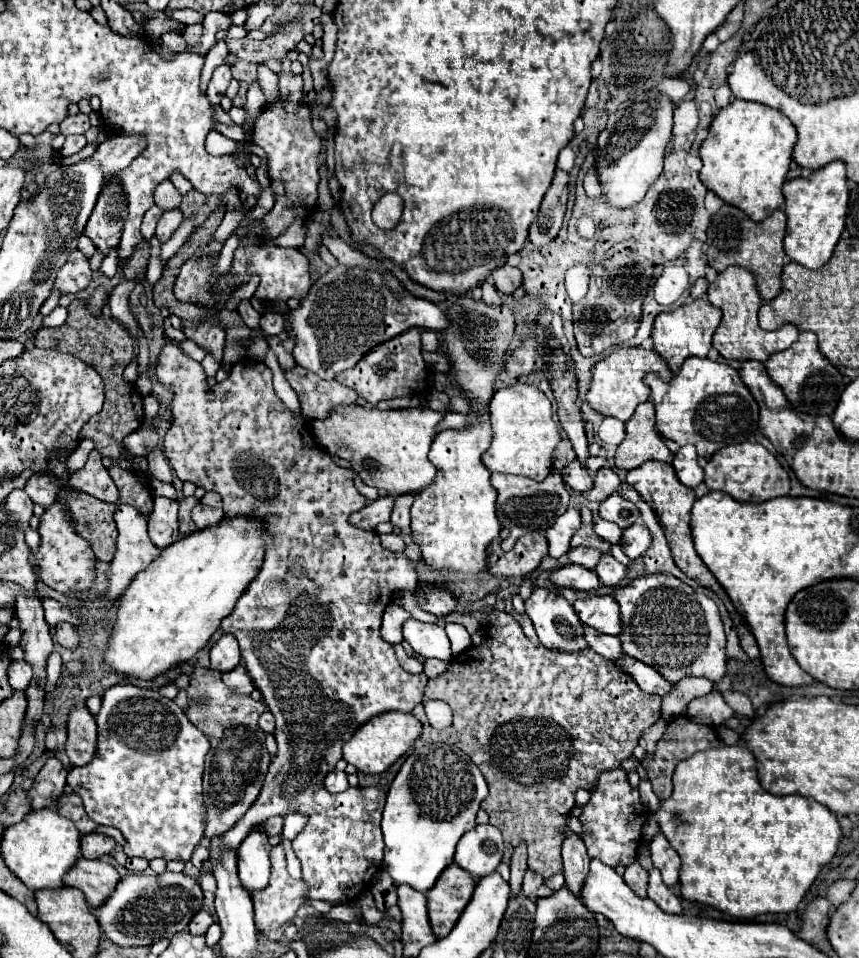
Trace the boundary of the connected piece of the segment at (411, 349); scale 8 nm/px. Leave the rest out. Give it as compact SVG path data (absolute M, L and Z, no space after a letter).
M412 328L372 348L352 370L338 374L336 380L356 390L358 396L368 400L372 406L376 406L380 400L392 400L396 396L412 396L424 392L428 388L428 372L420 354L420 330Z

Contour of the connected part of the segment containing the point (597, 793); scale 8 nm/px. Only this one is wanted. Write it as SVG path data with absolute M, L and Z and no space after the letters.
M621 767L603 772L598 777L596 788L590 790L590 800L582 808L580 824L582 838L588 848L590 858L602 860L606 866L628 866L636 860L638 840L642 836L642 826L648 818L648 810L644 808L638 788L630 786L627 773Z

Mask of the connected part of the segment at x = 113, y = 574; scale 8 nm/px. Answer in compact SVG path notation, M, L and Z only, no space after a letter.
M126 504L118 506L118 512L114 516L116 526L118 526L118 544L116 544L114 560L110 562L110 566L112 566L110 572L108 572L110 588L104 596L104 604L106 604L104 610L108 610L114 604L114 600L128 588L128 584L134 580L134 576L138 572L142 572L160 554L160 550L152 544L152 540L148 536L148 518L150 518L150 514L142 514L134 506L126 506Z

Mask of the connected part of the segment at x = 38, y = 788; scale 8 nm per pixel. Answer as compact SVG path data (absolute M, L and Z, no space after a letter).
M50 758L42 766L42 770L34 778L34 786L30 790L30 806L34 810L56 802L56 798L64 792L68 770L70 768L66 768L58 758Z

